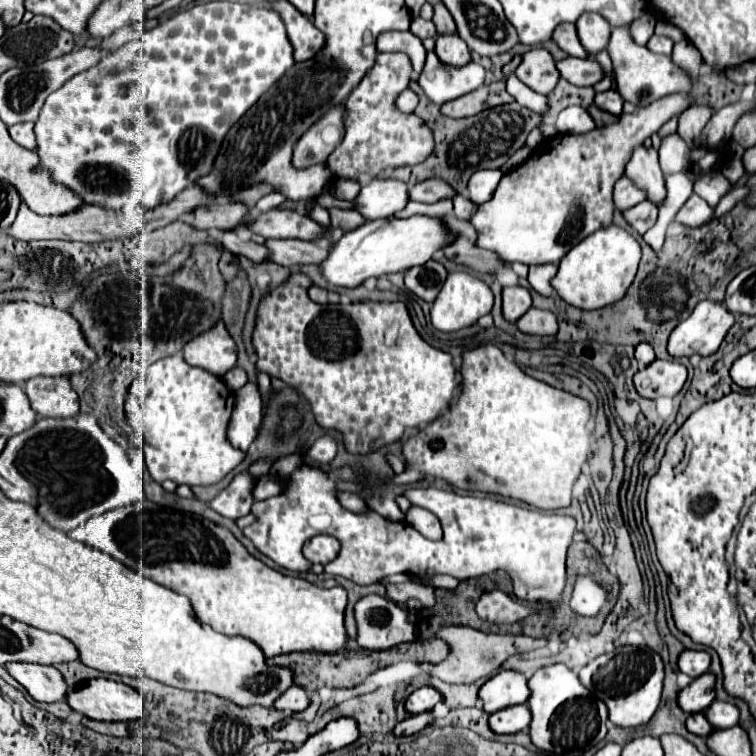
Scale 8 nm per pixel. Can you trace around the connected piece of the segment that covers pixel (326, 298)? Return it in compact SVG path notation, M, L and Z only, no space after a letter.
M309 287L309 297L315 301L315 303L337 303L339 297L335 293L329 293L327 289L321 289L321 287Z

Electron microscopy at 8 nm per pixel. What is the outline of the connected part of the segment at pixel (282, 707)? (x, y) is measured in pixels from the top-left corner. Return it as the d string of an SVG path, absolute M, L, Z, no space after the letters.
M293 685L289 687L289 691L285 691L285 695L281 695L281 699L277 699L273 707L279 711L297 713L297 711L305 711L309 705L311 705L311 699L307 691L301 685Z

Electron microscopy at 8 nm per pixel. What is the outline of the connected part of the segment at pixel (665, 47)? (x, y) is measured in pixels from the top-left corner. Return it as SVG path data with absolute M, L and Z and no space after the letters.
M653 35L647 43L647 49L653 51L653 53L661 53L661 55L671 55L671 49L673 49L673 41L667 39L667 37L657 37Z

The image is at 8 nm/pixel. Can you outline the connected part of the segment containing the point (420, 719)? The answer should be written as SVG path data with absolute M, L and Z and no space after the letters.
M425 711L419 715L411 715L409 719L403 719L401 723L397 723L397 727L393 729L395 735L415 735L421 729L429 727L435 721L435 713L433 711Z

